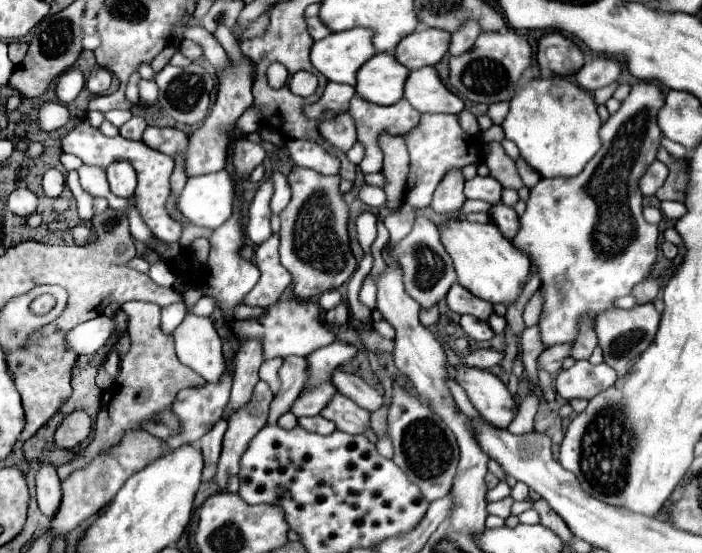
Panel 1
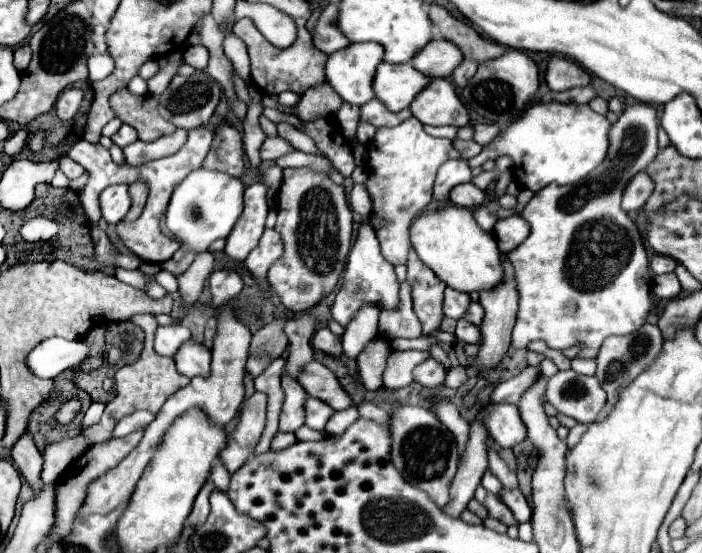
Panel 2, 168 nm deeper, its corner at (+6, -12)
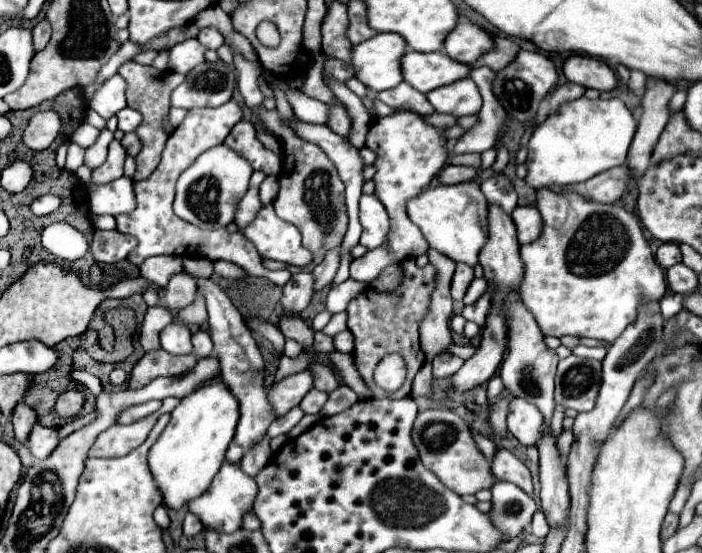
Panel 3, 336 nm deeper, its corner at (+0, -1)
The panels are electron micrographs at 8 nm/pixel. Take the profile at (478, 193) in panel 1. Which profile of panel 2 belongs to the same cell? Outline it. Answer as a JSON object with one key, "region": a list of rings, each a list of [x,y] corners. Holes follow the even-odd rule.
{"region":[[[467,182],[467,184],[461,184],[457,188],[453,188],[449,192],[449,200],[457,206],[463,206],[463,208],[477,208],[485,202],[485,192],[479,190],[475,184]]]}

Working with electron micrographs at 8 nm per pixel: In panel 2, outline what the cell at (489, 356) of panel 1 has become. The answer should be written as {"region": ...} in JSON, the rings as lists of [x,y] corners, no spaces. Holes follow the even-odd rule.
{"region":[[[463,366],[449,368],[447,374],[445,374],[445,386],[447,388],[459,388],[465,380],[467,380],[467,374],[465,374],[465,368]]]}

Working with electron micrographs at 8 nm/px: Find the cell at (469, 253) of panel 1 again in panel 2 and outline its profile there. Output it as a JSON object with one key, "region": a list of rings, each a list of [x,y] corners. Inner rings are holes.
{"region":[[[445,204],[437,210],[419,214],[411,224],[411,244],[419,258],[437,274],[445,284],[459,292],[479,292],[497,286],[503,280],[497,240],[491,232],[485,232],[475,220],[469,208],[457,208]]]}

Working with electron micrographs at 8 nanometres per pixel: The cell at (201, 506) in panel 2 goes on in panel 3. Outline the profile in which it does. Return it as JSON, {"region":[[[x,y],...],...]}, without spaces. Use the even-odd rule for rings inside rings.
{"region":[[[187,513],[187,515],[185,515],[185,521],[183,521],[183,533],[185,533],[187,537],[191,537],[191,535],[199,533],[201,529],[203,529],[201,519],[199,519],[195,513]]]}

